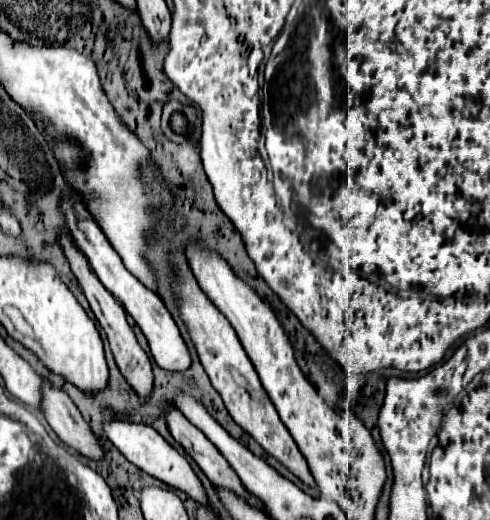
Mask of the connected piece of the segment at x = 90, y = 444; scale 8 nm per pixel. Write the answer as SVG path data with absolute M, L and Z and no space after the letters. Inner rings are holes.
M42 377L42 401L40 409L46 417L48 425L56 431L56 435L70 447L78 449L82 455L92 459L102 459L102 443L90 431L86 421L82 419L80 411L72 403L72 399L58 387L54 387L48 379Z

